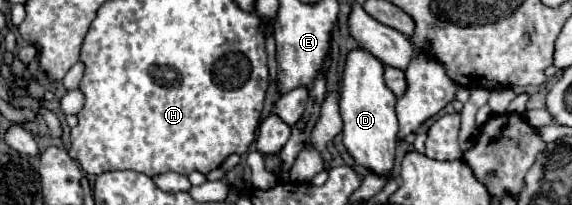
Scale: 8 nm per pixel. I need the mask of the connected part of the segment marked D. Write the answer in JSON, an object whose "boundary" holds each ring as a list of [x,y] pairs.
{"boundary":[[[355,49],[347,57],[341,83],[341,117],[343,117],[343,145],[353,161],[377,177],[391,177],[395,167],[397,145],[397,115],[393,91],[383,81],[385,65],[363,49]]]}

